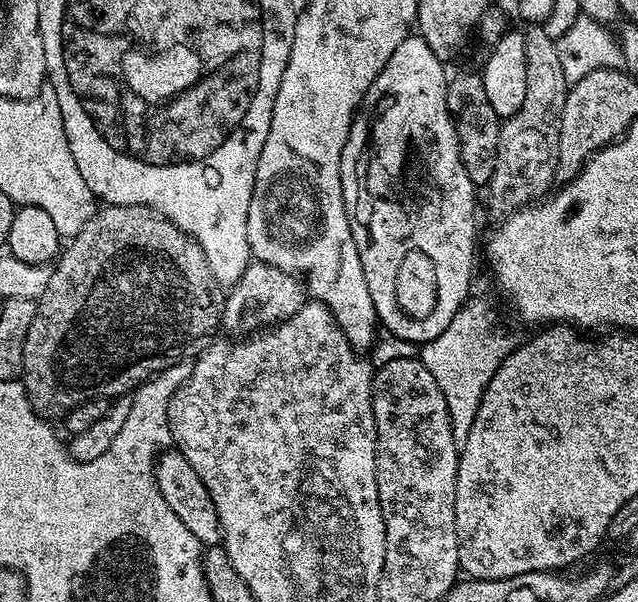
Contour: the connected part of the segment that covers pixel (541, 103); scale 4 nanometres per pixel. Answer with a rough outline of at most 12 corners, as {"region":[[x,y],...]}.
{"region":[[523,29],[526,99],[486,186],[504,214],[553,187],[570,87],[553,33]]}

